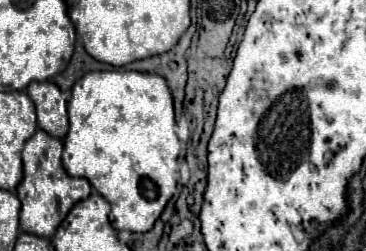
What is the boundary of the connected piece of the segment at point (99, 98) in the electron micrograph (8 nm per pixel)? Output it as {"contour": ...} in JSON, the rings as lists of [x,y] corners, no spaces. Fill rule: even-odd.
{"contour":[[[92,71],[78,79],[68,101],[70,131],[64,139],[62,165],[72,177],[86,177],[92,187],[112,205],[110,223],[114,229],[146,233],[176,193],[180,141],[174,133],[172,93],[164,77],[140,71]]]}

